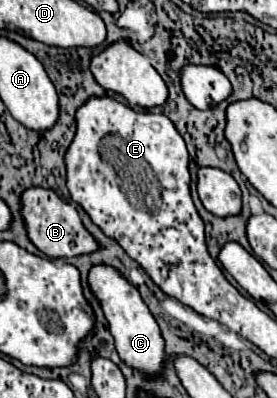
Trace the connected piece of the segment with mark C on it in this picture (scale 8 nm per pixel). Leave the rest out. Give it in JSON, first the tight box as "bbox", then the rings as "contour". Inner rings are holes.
{"bbox":[87,264,165,380],"contour":[[[109,264],[91,266],[87,280],[89,280],[91,292],[99,300],[103,314],[109,322],[109,330],[115,338],[115,346],[117,346],[121,360],[133,368],[139,368],[145,374],[145,378],[153,380],[161,372],[161,366],[165,360],[163,340],[161,340],[159,326],[157,326],[153,314],[149,312],[147,304],[143,302],[139,290],[117,268],[113,268]]]}

